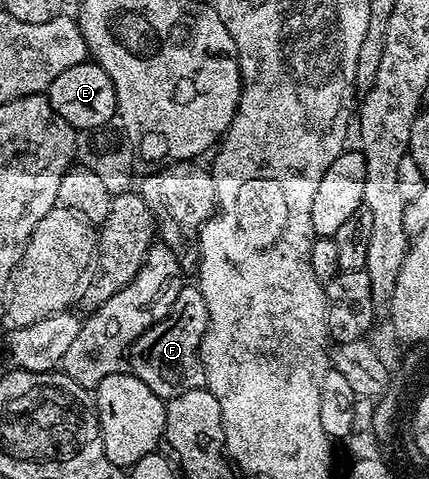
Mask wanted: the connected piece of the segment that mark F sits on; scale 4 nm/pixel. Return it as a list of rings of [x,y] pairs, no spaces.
[[[185,286],[178,294],[178,302],[170,306],[166,318],[159,320],[150,330],[146,330],[128,349],[127,367],[132,375],[137,376],[154,394],[167,402],[181,396],[182,390],[194,390],[196,380],[207,385],[204,373],[204,357],[194,358],[194,346],[200,346],[208,333],[208,307],[206,298],[202,298],[199,287]]]

